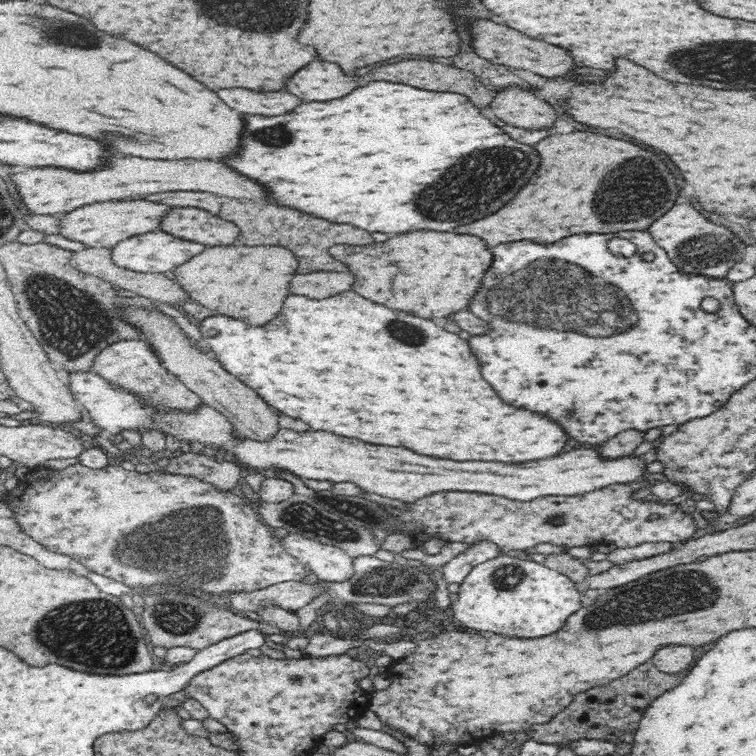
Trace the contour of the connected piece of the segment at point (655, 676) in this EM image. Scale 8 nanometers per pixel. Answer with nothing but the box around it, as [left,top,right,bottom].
[528,662,686,747]

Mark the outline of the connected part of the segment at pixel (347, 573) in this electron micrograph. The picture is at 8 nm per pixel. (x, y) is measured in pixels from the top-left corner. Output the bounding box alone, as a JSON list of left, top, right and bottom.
[279,532,353,582]

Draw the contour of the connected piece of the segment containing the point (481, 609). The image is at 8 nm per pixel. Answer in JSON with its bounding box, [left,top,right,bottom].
[452,555,581,638]

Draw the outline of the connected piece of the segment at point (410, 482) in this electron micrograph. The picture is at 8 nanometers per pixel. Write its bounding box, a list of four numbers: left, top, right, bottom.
[66,368,645,502]

